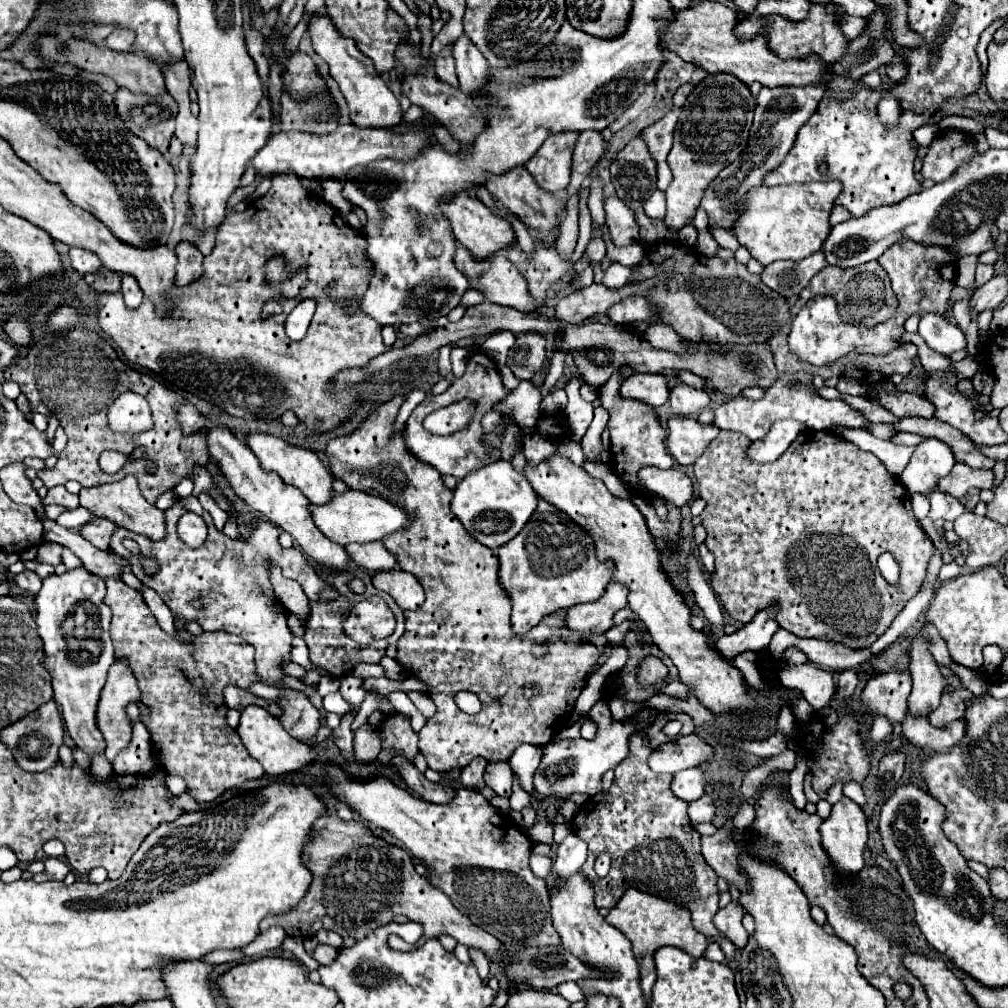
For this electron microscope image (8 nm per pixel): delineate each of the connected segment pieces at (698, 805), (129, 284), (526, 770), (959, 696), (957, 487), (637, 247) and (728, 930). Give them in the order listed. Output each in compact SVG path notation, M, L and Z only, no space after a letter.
M702 796L700 800L690 802L688 816L692 822L712 822L716 816L716 810L718 810L716 800L712 796Z
M122 276L122 294L124 294L124 302L128 308L138 308L140 302L144 300L144 294L140 292L140 286L136 284L136 280L132 280L132 276Z
M520 744L510 756L510 766L520 776L520 784L529 794L534 791L533 776L538 768L540 756L542 756L542 750L540 746L534 746L534 744Z
M956 688L952 694L944 694L940 706L930 716L930 724L936 726L936 728L944 728L950 722L962 718L966 714L964 700L970 698L970 696L972 694L968 690L962 690L962 688Z
M956 462L952 472L944 480L940 480L938 488L950 492L954 498L962 498L970 488L992 489L994 480L993 470L972 470L970 466Z
M602 227L602 234L606 244L606 257L602 261L601 268L606 271L612 263L619 263L623 266L634 266L645 256L645 250L640 242L625 247L616 247L611 241L608 227Z
M730 886L730 904L726 908L720 908L714 916L714 924L720 932L726 934L728 940L732 940L736 944L736 948L744 948L746 946L746 940L748 940L748 934L742 926L742 916L744 916L744 908L738 904L738 898L740 898L740 892Z

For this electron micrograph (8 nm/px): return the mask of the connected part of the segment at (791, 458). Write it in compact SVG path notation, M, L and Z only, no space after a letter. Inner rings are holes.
M804 430L800 432L800 436L788 446L788 450L774 462L774 464L752 464L750 460L744 460L744 448L748 448L748 438L740 436L740 432L720 432L712 444L704 450L704 454L696 460L694 464L694 474L698 480L698 494L700 498L706 502L704 512L700 514L702 518L702 526L706 528L708 536L706 536L706 546L708 550L714 554L716 558L716 570L714 570L714 580L712 580L712 588L714 592L720 596L726 612L746 624L752 620L752 616L760 610L764 610L768 604L772 604L774 600L780 600L780 612L776 616L780 628L796 634L796 636L806 636L806 638L822 638L822 640L832 640L832 642L842 642L850 648L864 648L874 644L892 624L892 620L896 618L896 614L906 606L906 602L918 592L924 576L926 576L926 568L930 562L930 556L934 554L934 546L932 540L926 536L926 532L922 530L920 522L914 518L912 512L912 504L910 504L910 492L900 484L900 480L888 472L888 468L878 460L878 456L874 456L872 452L864 452L858 446L854 446L852 442L836 436L834 432L828 430ZM882 552L892 552L900 566L902 566L902 574L900 574L900 582L898 586L890 586L878 572L876 566L876 558Z

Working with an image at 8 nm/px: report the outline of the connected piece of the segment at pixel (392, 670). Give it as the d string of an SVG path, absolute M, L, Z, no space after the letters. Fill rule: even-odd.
M384 655L380 660L379 664L384 668L386 672L386 677L391 680L404 680L408 677L405 675L404 669L396 662L395 659Z

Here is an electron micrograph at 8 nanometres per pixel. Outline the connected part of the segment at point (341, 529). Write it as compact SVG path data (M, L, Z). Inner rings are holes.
M348 490L346 494L334 494L332 502L326 506L310 506L312 508L312 518L318 526L318 530L328 536L336 544L350 544L350 542L376 542L382 540L384 536L404 528L410 524L412 516L398 508L396 504L370 496L366 492L358 490Z

